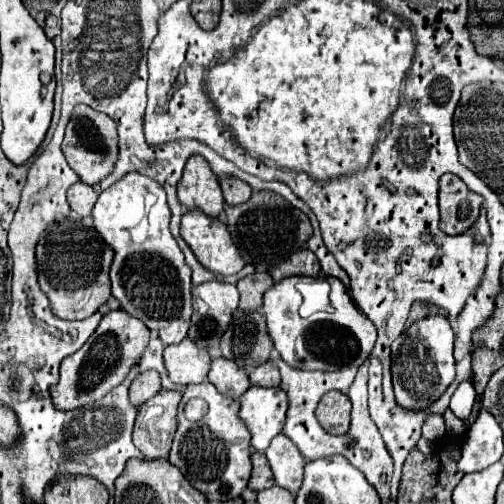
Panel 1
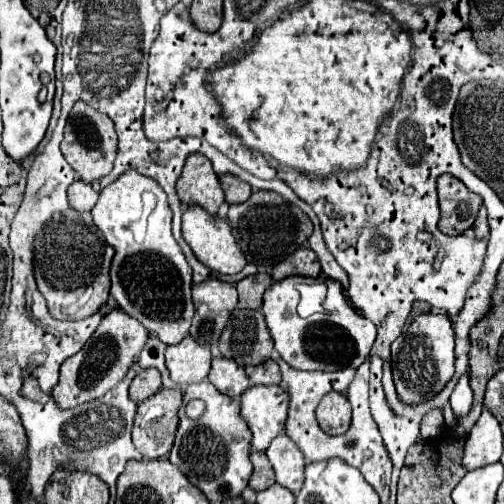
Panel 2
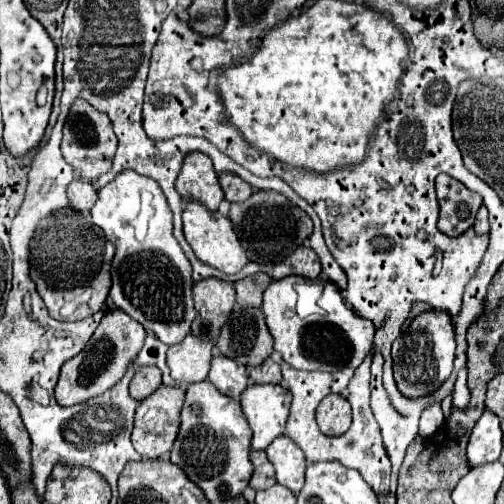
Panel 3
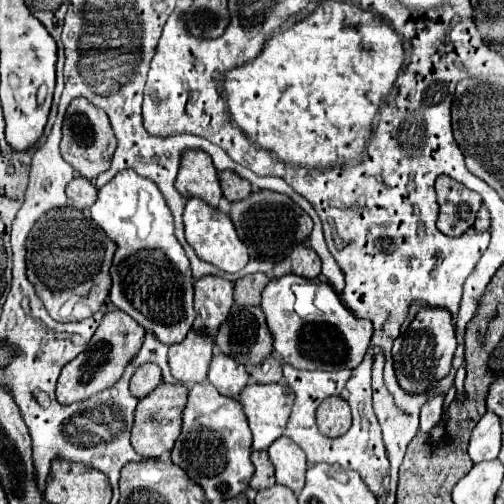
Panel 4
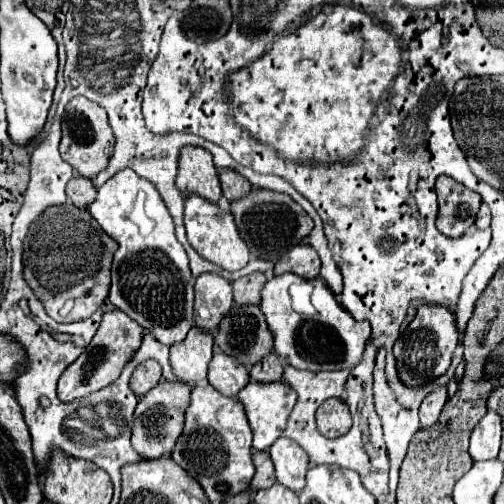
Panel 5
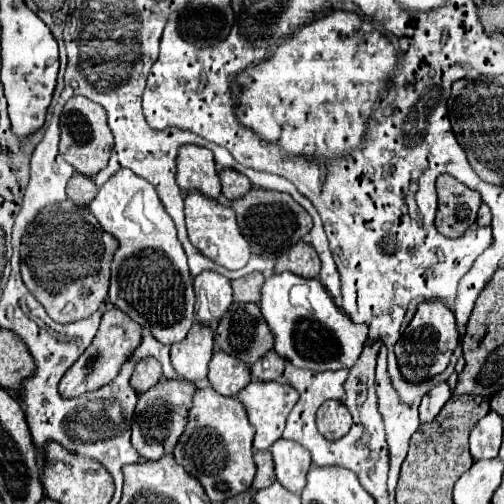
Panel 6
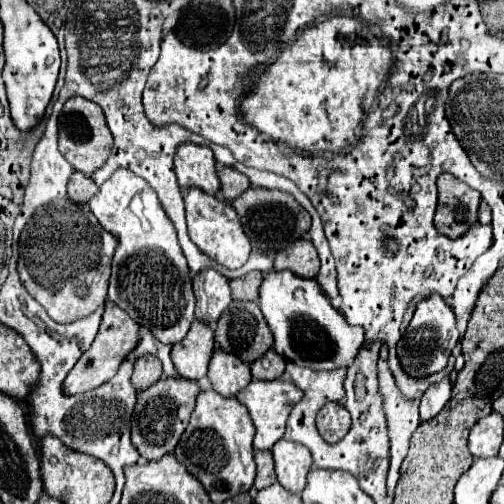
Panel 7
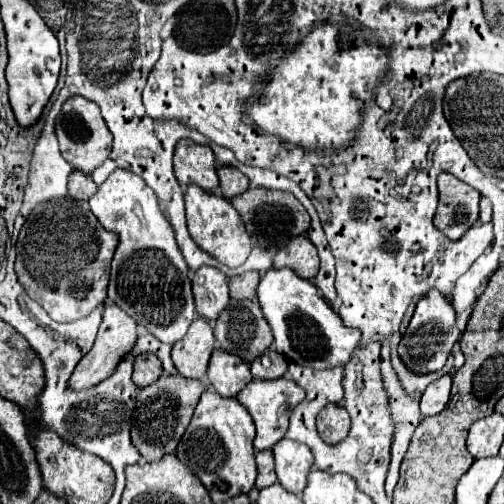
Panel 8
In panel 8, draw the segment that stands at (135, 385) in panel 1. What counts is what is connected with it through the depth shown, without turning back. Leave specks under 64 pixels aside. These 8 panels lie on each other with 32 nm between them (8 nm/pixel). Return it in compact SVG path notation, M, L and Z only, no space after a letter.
M144 352L144 354L136 356L132 380L138 388L144 388L144 386L152 384L152 380L158 380L160 376L162 376L162 362L158 360L156 354Z

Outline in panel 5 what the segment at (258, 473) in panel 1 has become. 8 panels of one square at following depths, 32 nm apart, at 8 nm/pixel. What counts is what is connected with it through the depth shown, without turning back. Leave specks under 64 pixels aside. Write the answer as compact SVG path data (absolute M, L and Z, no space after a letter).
M254 452L254 466L256 466L256 474L252 478L250 488L252 490L260 490L260 488L268 488L276 482L274 478L274 464L270 460L270 452Z

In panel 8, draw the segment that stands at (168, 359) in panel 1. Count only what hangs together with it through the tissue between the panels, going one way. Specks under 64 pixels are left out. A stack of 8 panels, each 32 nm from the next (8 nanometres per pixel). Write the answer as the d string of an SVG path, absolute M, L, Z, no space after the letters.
M196 316L186 336L172 346L172 362L176 370L186 378L202 378L206 374L214 344L216 338L210 324Z

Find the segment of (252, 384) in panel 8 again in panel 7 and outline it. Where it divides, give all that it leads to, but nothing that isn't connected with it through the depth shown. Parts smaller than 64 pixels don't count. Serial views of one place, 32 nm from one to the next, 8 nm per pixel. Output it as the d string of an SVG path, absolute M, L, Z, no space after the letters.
M252 380L244 390L240 390L236 394L236 398L248 408L250 418L252 418L252 422L256 426L254 448L256 450L268 450L284 436L286 420L290 416L292 406L302 400L302 390L296 388L288 380L270 380L270 382L266 382L266 380Z

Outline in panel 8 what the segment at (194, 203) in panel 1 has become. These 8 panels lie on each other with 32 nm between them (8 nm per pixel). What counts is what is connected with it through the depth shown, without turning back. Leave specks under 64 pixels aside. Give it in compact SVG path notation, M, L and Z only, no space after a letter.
M180 140L176 144L174 174L182 186L198 184L210 192L214 192L218 188L212 148L200 146L192 140Z

